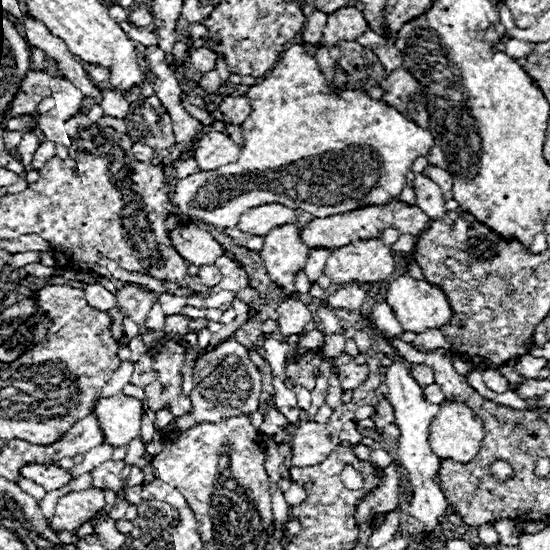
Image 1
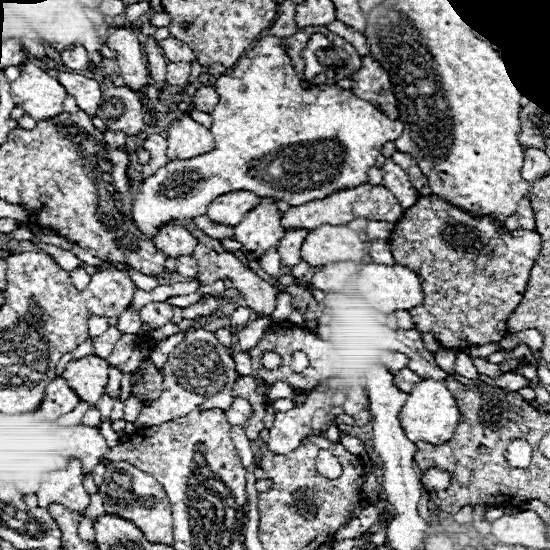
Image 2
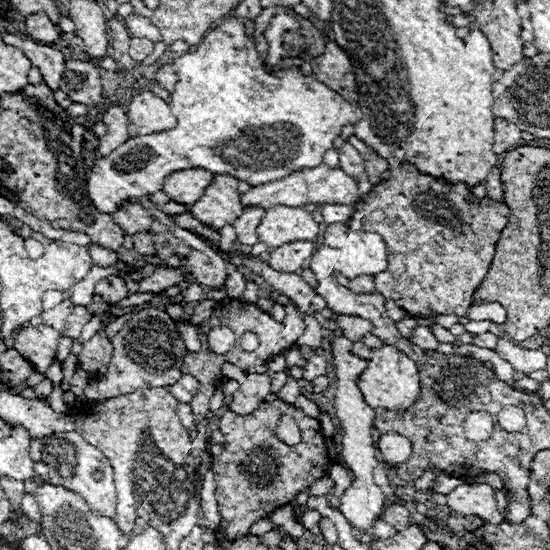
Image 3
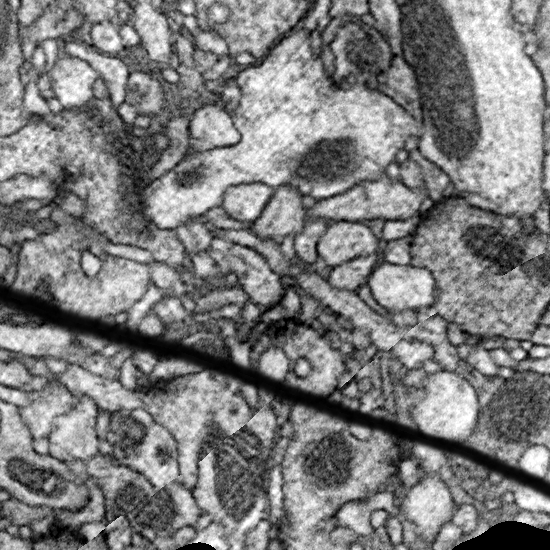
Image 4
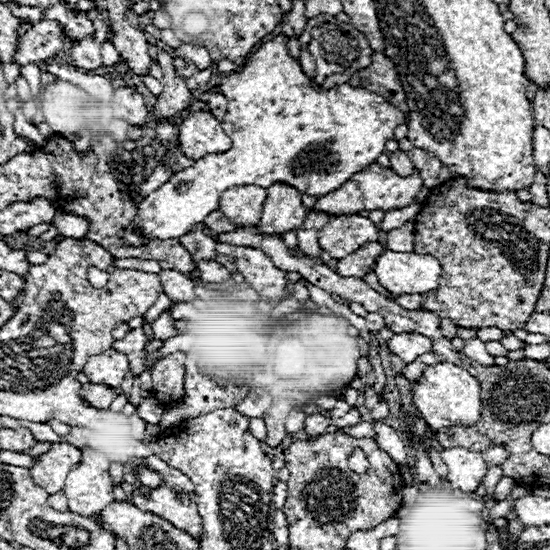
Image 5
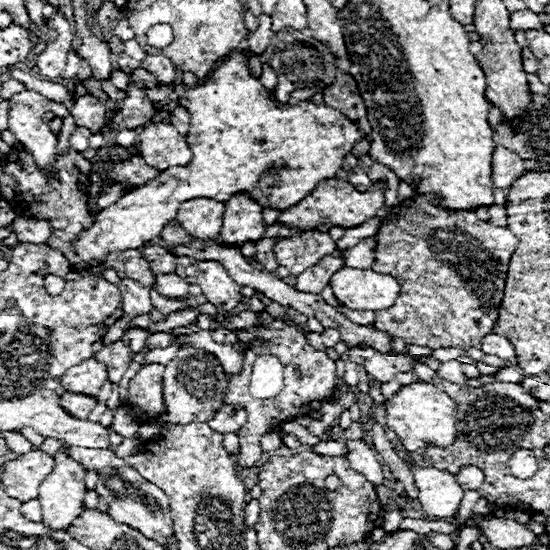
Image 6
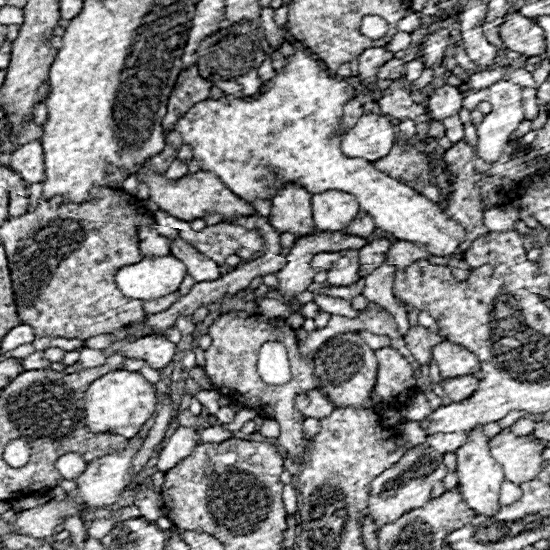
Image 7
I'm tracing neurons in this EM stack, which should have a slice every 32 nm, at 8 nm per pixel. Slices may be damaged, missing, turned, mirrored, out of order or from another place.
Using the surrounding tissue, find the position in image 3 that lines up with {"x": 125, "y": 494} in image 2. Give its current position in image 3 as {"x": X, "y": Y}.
{"x": 71, "y": 467}

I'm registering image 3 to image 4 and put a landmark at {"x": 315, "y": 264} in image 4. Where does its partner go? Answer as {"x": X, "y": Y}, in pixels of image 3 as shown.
{"x": 256, "y": 245}

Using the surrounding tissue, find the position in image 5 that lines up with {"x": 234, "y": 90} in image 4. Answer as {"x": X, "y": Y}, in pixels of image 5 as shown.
{"x": 220, "y": 97}

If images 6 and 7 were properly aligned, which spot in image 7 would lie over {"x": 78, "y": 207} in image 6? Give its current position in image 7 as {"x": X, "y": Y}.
{"x": 456, "y": 198}

